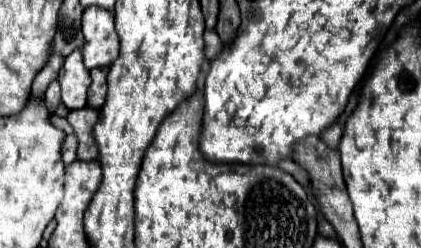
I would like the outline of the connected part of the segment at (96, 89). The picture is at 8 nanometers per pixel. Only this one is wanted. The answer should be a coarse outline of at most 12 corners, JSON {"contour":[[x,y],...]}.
{"contour":[[94,68],[88,106],[102,108],[108,68]]}

